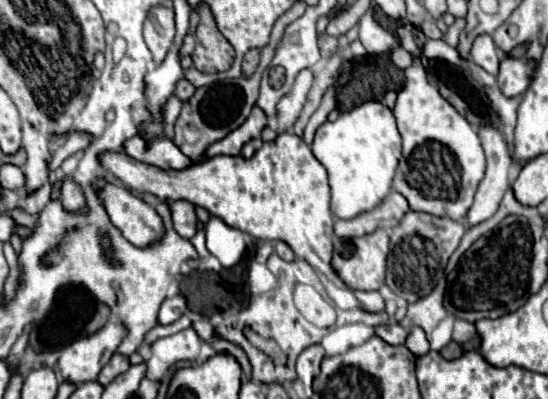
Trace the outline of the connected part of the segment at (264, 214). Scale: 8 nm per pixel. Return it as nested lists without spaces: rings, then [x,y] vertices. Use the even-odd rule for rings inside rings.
[[[281,134],[277,140],[263,144],[249,160],[239,156],[213,156],[203,164],[193,164],[185,170],[163,170],[151,164],[143,164],[133,160],[127,154],[105,154],[101,164],[107,172],[121,178],[135,192],[151,192],[159,198],[167,200],[187,200],[191,204],[203,206],[211,216],[221,218],[225,224],[251,234],[259,240],[283,240],[297,258],[307,260],[315,270],[327,276],[333,284],[343,284],[339,276],[335,276],[335,268],[331,268],[333,256],[333,214],[329,210],[329,184],[325,168],[315,160],[311,148],[295,134]]]

